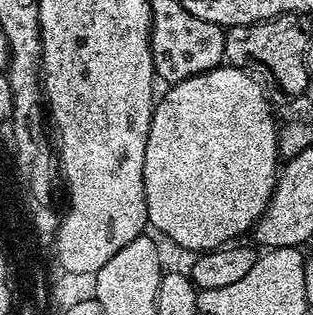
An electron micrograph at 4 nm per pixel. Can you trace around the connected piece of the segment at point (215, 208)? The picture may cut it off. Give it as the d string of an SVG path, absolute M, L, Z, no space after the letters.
M222 66L212 68L209 72L199 74L195 78L187 78L183 82L172 85L165 97L156 101L153 117L151 118L151 130L147 134L147 150L143 158L143 186L145 187L145 201L147 202L148 223L154 233L162 232L173 244L186 248L192 254L210 252L212 248L224 248L226 244L236 241L250 231L253 225L268 205L272 198L273 189L278 180L279 173L279 149L277 147L278 121L273 121L273 112L269 109L269 100L265 92L260 88L254 77L250 76L244 68Z

